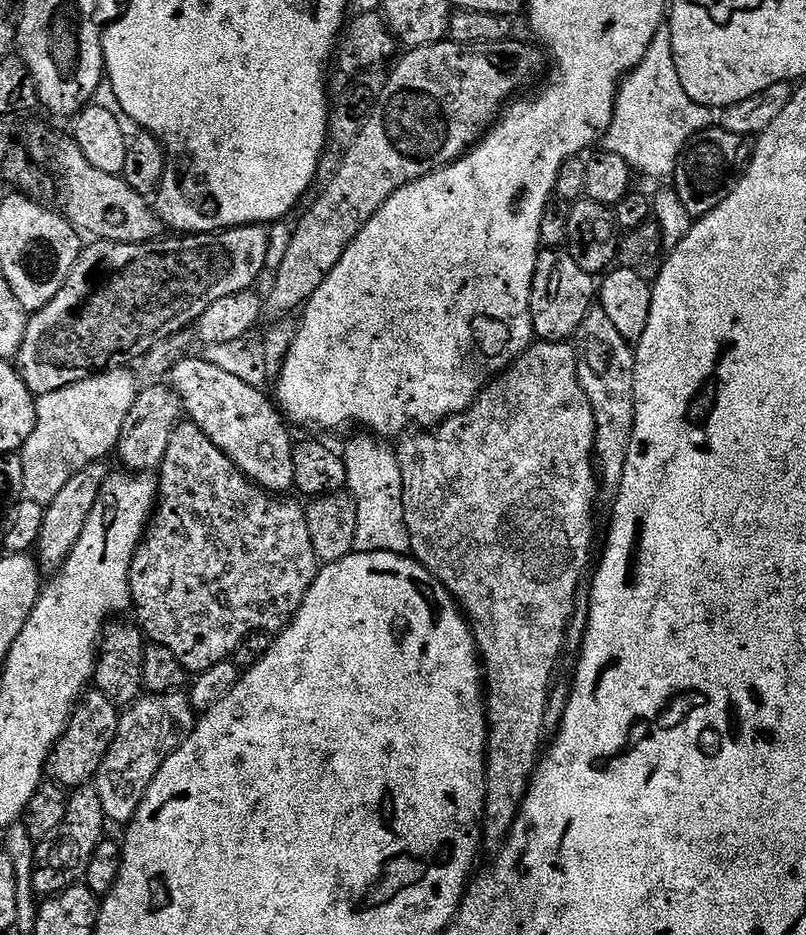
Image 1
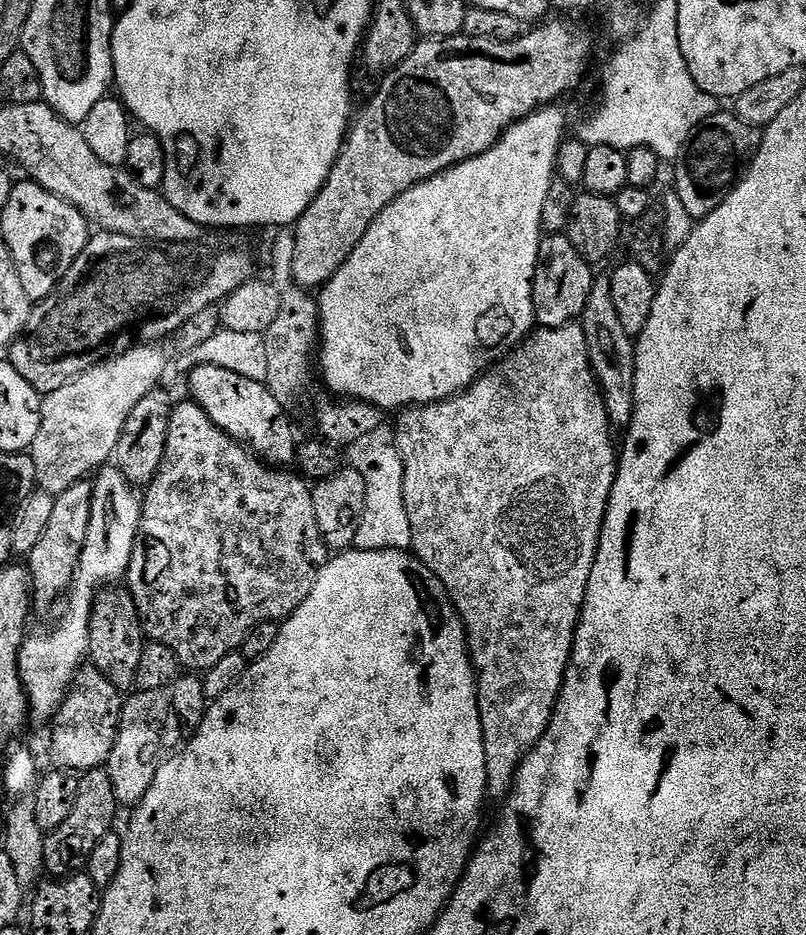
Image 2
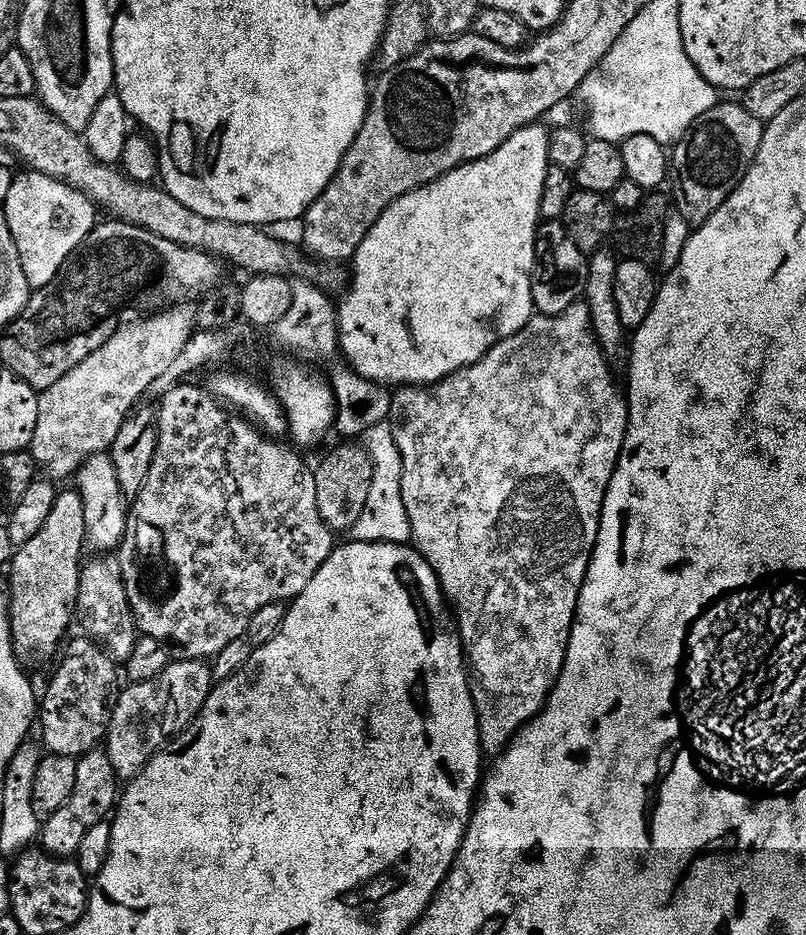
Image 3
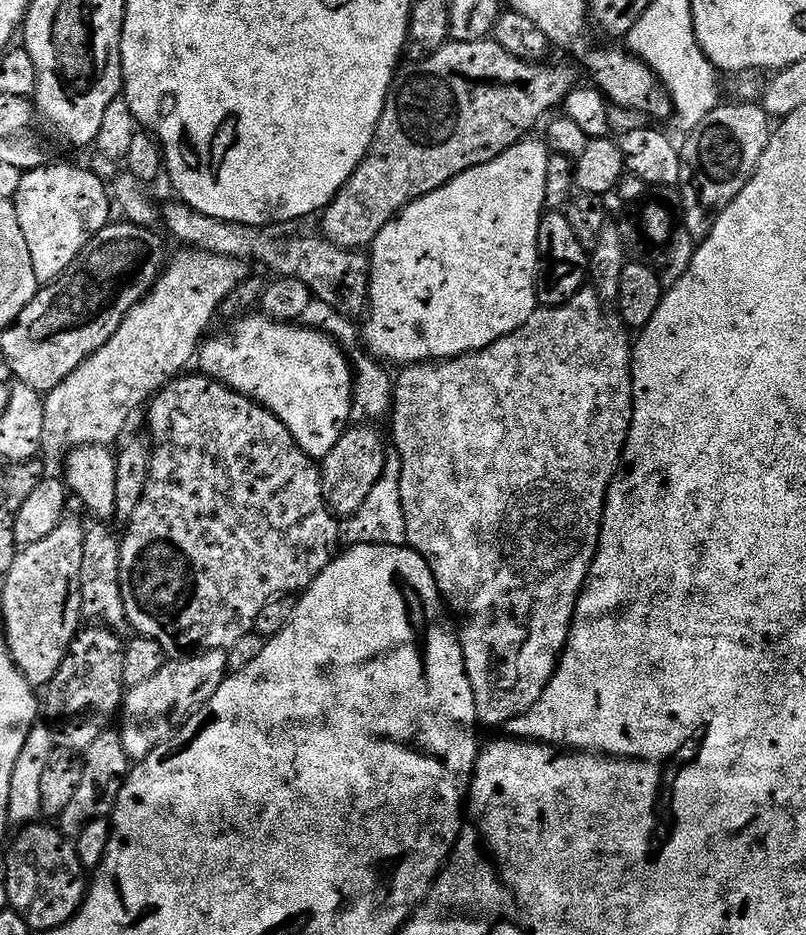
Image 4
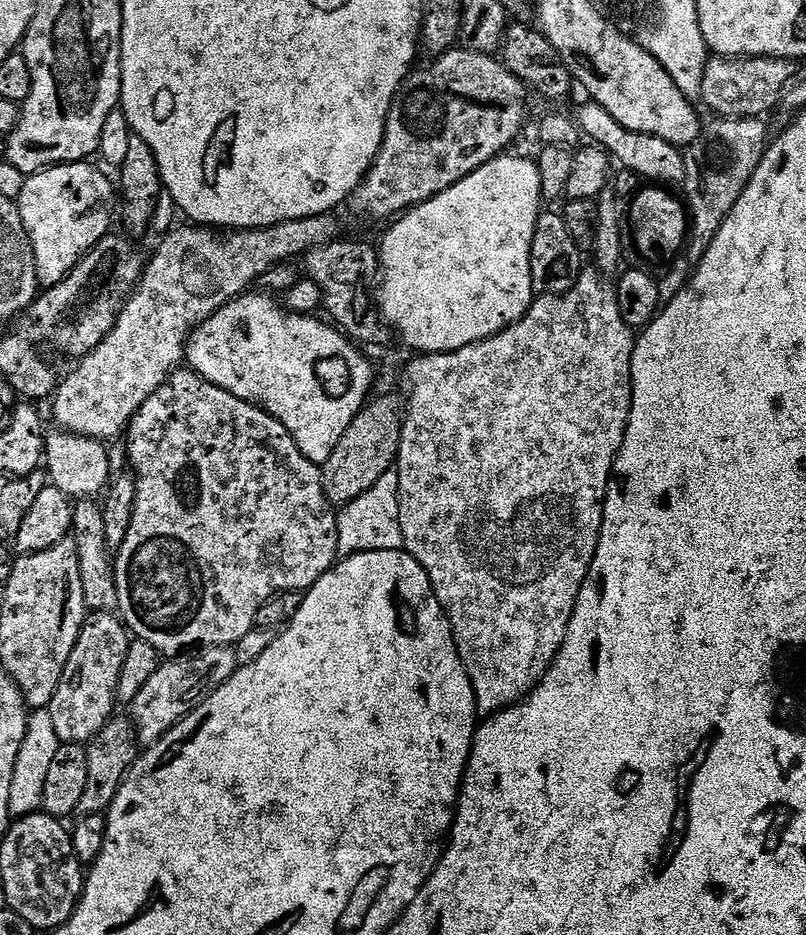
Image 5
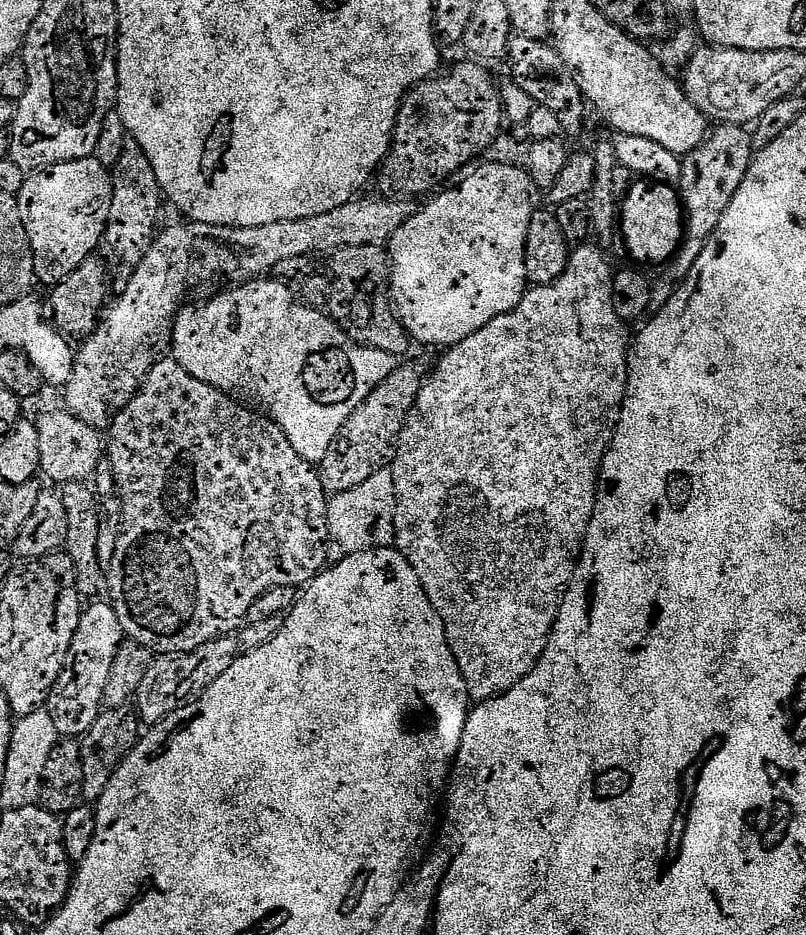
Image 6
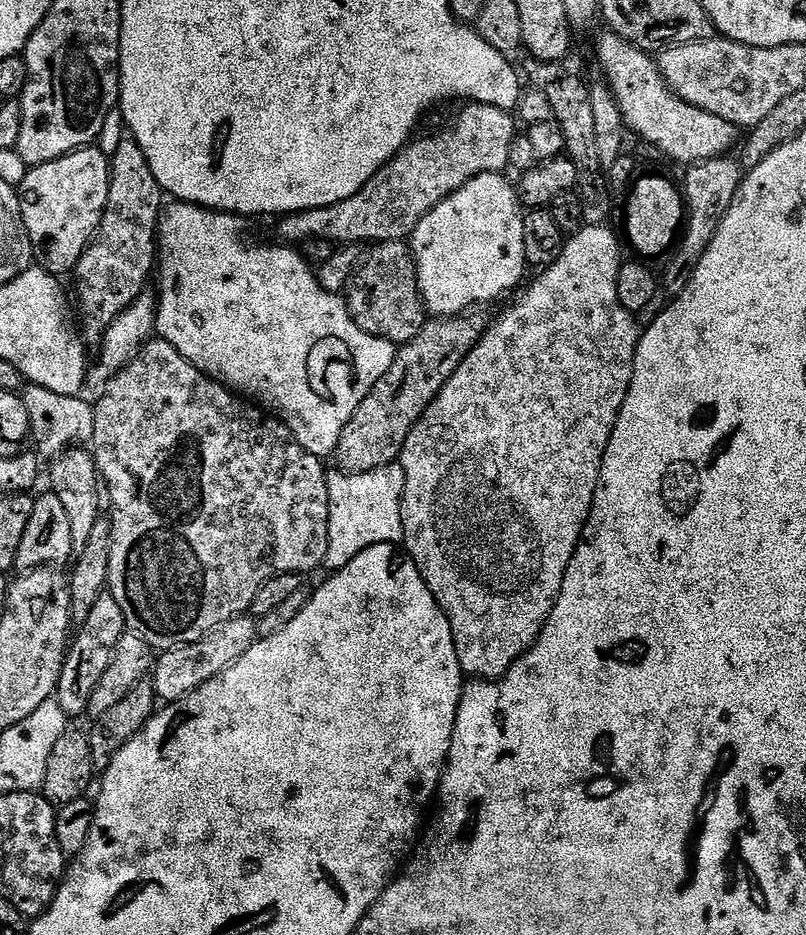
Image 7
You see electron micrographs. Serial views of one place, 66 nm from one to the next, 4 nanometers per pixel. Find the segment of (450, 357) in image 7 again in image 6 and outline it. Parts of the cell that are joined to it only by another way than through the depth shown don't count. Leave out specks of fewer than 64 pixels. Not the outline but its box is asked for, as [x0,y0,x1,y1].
[322,363,426,494]

